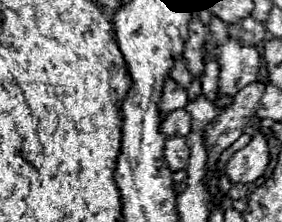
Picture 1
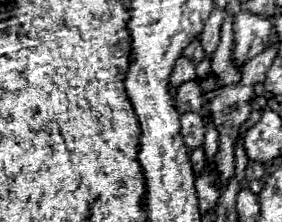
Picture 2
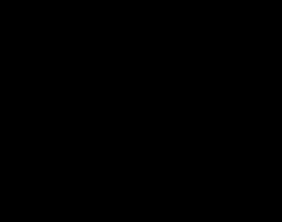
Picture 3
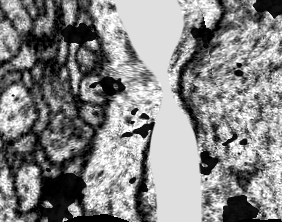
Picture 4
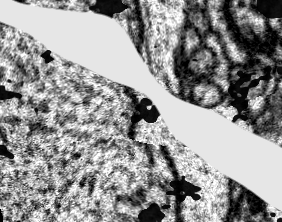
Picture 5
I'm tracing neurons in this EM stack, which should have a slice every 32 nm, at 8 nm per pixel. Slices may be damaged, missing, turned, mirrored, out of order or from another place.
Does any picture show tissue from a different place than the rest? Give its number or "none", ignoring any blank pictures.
none

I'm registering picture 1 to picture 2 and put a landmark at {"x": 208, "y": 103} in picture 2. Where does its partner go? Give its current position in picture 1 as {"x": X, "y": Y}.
{"x": 198, "y": 128}

